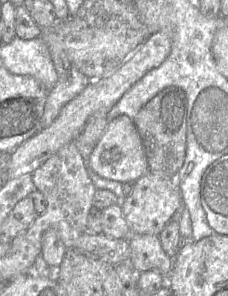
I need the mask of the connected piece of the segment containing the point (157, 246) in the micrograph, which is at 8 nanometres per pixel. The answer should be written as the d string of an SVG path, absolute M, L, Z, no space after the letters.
M131 234L129 242L130 262L137 271L157 270L164 275L171 272L173 258L164 251L158 235Z

